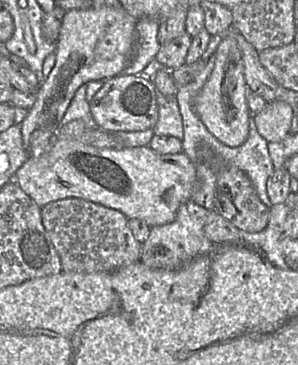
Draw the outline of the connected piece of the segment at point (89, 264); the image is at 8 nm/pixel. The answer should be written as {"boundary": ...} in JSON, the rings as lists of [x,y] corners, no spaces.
{"boundary":[[[65,198],[50,202],[41,208],[41,219],[43,226],[48,234],[57,254],[59,255],[61,261],[62,272],[64,273],[106,273],[113,272],[120,268],[129,266],[135,262],[138,262],[140,259],[142,244],[138,242],[130,228],[128,227],[128,218],[121,212],[104,207],[102,205],[81,199],[81,198]]]}

